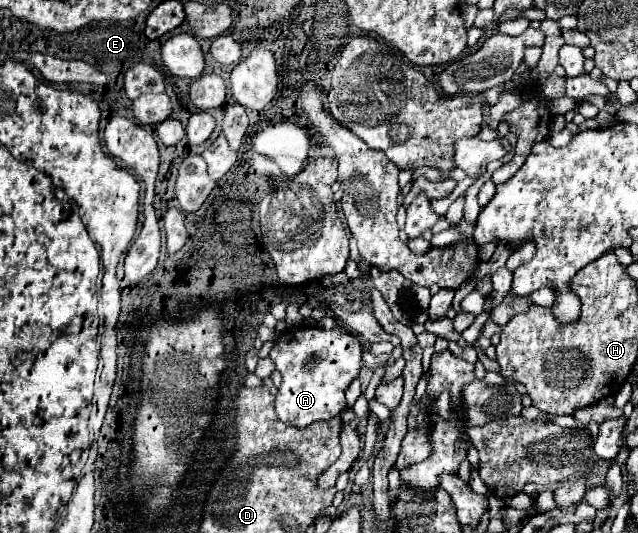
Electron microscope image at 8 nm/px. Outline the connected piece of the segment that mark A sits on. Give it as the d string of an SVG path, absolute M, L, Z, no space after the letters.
M300 326L284 332L276 346L270 352L270 358L274 360L278 372L282 374L282 386L276 396L276 414L284 424L292 424L298 428L306 428L312 422L318 420L330 420L336 414L340 414L346 408L346 398L344 392L350 386L354 378L358 378L358 372L362 368L362 346L356 336L342 328L334 330L324 330L324 328L314 328L314 326Z

